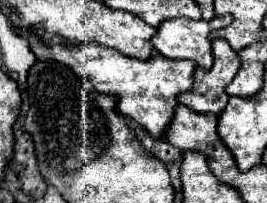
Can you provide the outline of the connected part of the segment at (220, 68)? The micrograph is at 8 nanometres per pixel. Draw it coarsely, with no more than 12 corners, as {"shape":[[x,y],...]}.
{"shape":[[224,39],[212,43],[214,67],[198,67],[194,87],[178,95],[198,113],[224,111],[226,87],[240,69]]}

